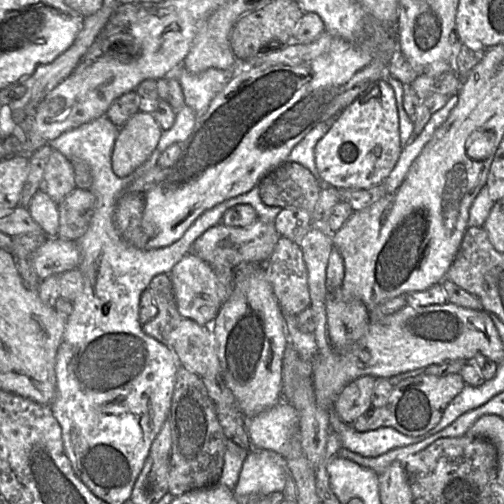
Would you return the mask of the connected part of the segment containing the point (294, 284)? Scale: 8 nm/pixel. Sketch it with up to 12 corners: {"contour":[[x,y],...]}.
{"contour":[[281,236],[265,277],[285,317],[310,306],[301,247]]}

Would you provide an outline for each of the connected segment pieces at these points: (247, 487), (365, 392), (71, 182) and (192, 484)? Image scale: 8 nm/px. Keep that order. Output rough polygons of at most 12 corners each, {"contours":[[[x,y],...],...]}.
{"contours":[[[254,447],[234,494],[282,492],[289,474],[282,455]],[[361,376],[338,394],[337,417],[352,424],[372,407],[376,377]],[[53,149],[40,189],[59,204],[75,187],[70,159]],[[181,364],[168,492],[217,483],[228,438],[202,377]]]}

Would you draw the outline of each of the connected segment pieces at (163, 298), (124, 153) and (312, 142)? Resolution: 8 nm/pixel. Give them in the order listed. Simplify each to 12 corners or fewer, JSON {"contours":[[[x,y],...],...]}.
{"contours":[[[170,274],[156,275],[148,289],[157,315],[142,325],[168,346],[183,318]],[[139,111],[120,128],[112,166],[120,177],[140,167],[162,128]],[[331,120],[317,124],[291,150],[287,161],[306,167],[318,180],[315,147]]]}

